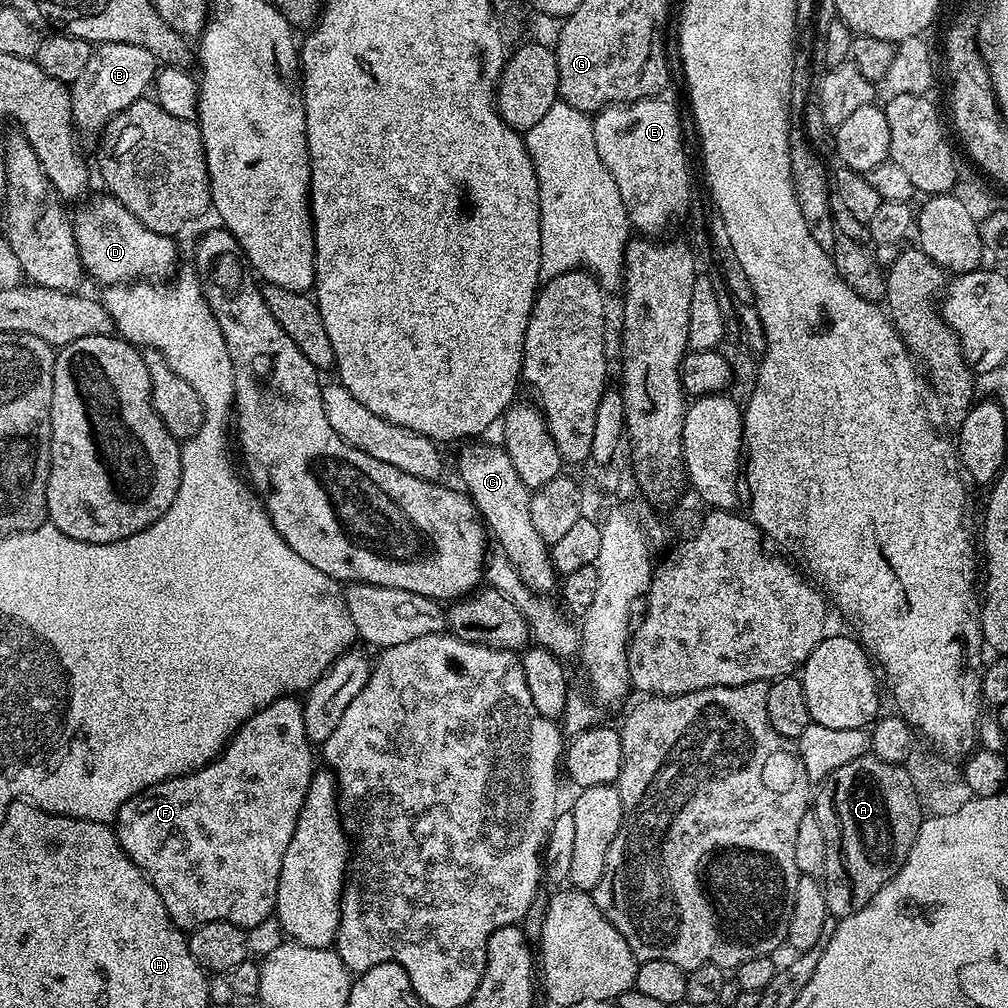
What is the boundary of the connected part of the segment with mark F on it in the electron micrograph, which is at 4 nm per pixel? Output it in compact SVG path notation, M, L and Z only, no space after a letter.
M296 696L270 702L235 732L223 752L209 764L186 776L158 782L120 807L114 821L118 842L158 890L177 928L191 930L206 922L230 922L253 930L273 919L282 858L286 858L290 838L294 838L294 826L314 771L314 748L306 738L303 709Z

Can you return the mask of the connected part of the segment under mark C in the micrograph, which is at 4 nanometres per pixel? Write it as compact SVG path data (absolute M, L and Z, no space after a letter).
M480 442L465 443L461 447L465 448L456 456L456 472L464 483L463 491L472 499L472 504L480 513L480 519L484 521L491 539L492 536L496 539L496 544L500 547L497 549L507 556L524 585L536 592L555 589L558 573L552 566L550 546L542 538L542 534L534 530L534 521L530 519L532 492L526 482L518 478L518 470L514 470L507 452L499 443L476 443Z

